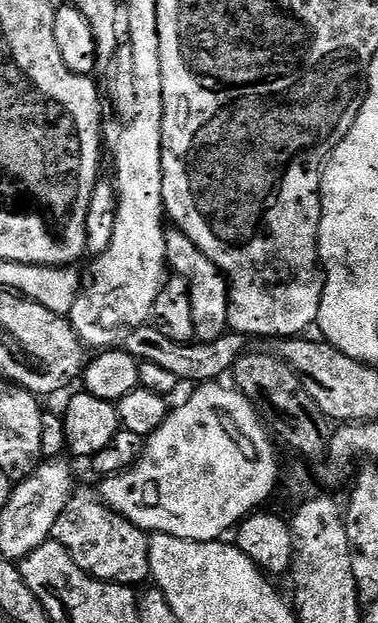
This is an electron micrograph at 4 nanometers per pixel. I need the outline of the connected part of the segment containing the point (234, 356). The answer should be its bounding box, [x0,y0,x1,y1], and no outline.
[127,326,247,382]

